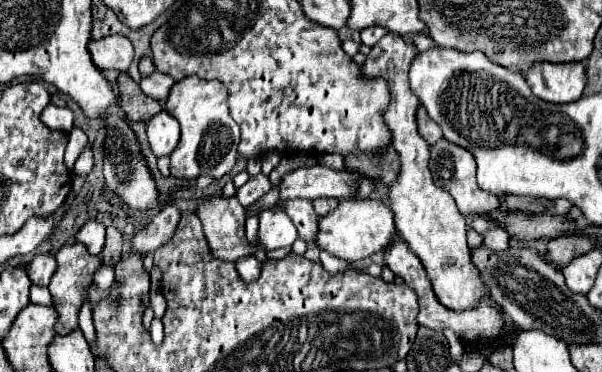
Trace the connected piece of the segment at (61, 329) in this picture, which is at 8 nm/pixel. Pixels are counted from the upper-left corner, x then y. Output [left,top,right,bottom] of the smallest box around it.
[48,242,100,334]

